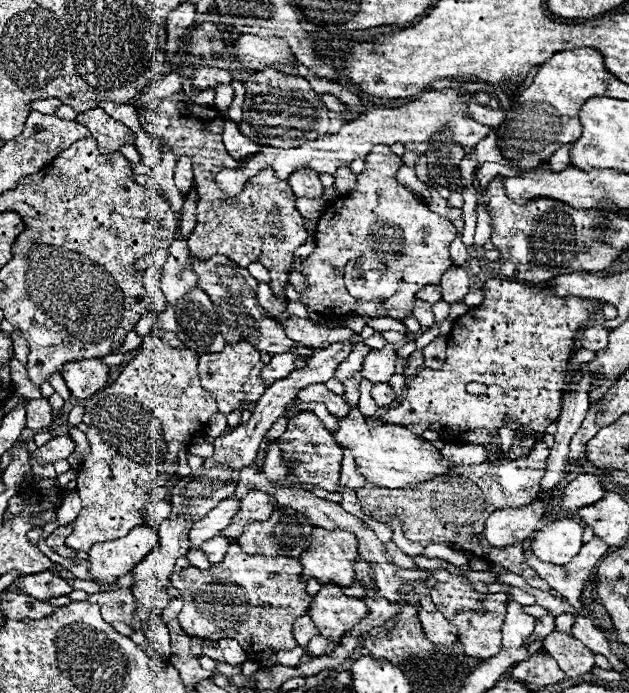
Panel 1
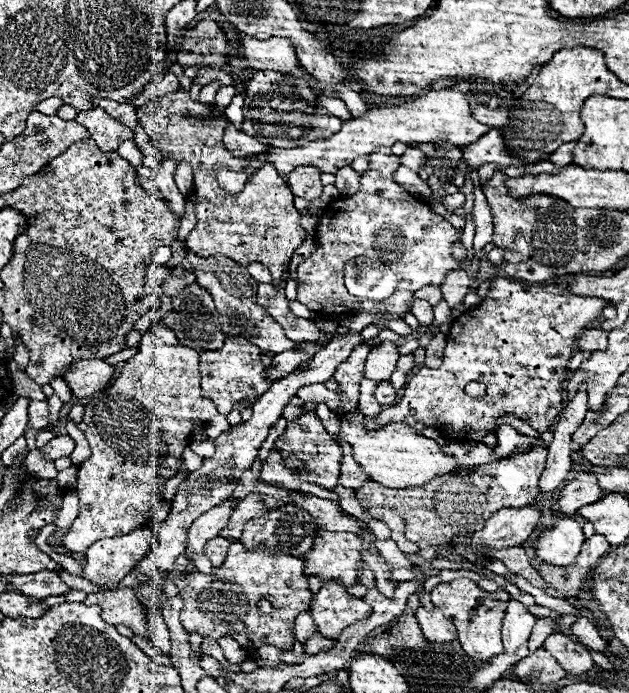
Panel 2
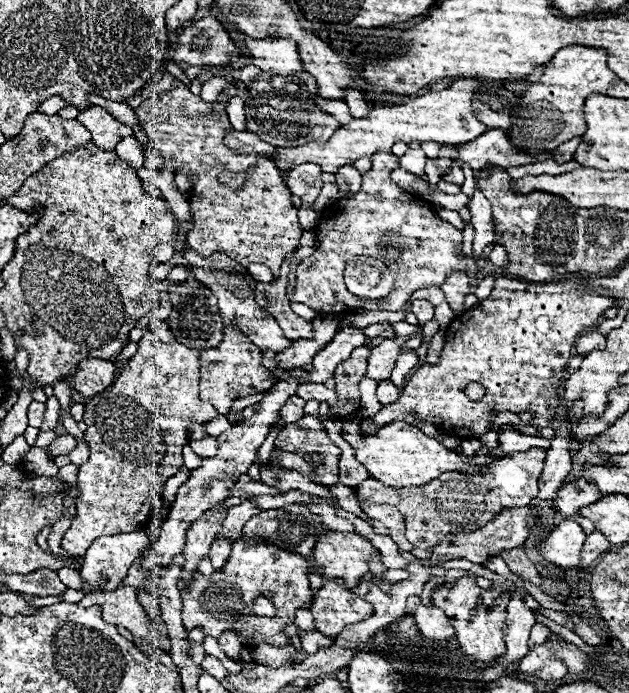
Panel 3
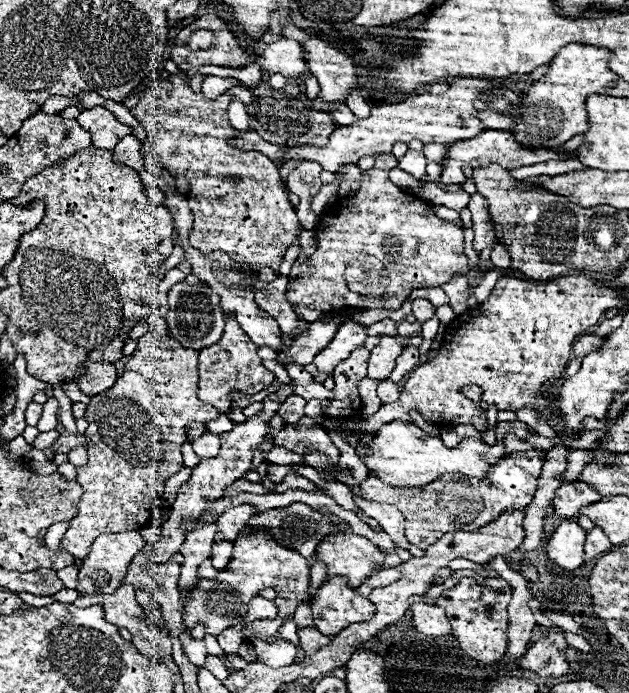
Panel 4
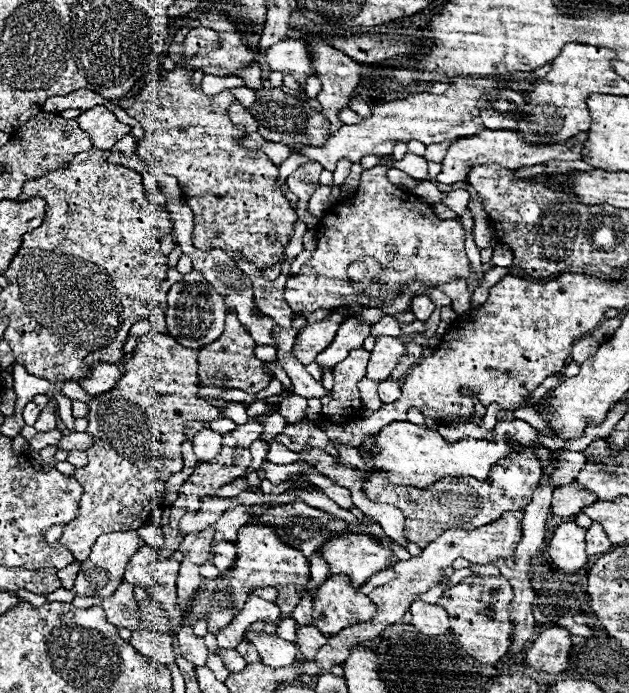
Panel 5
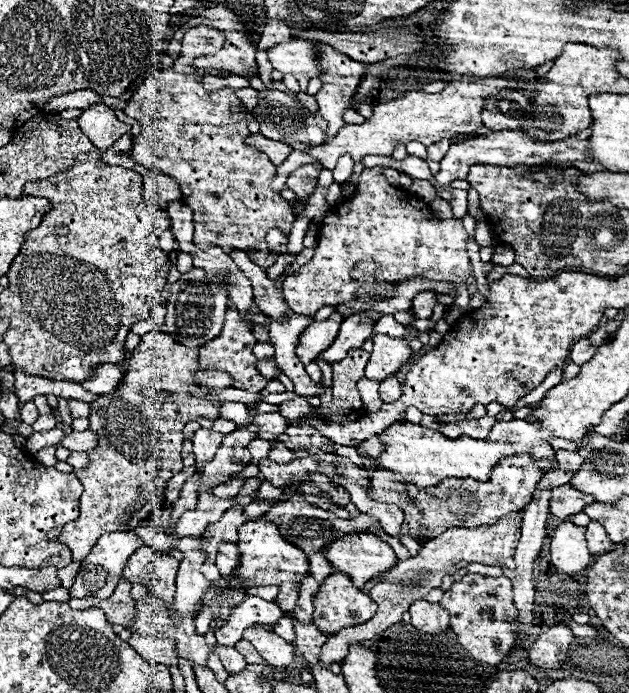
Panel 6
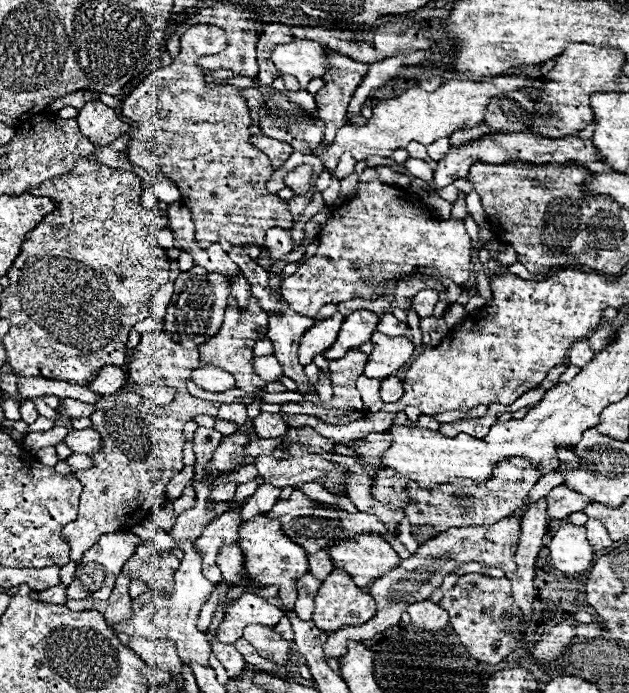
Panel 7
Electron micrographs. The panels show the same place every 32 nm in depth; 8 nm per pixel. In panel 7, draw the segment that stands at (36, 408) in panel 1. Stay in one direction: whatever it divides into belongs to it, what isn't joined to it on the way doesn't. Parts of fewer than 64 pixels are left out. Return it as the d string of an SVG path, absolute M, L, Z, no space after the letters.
M26 400L20 404L20 414L22 414L22 420L26 424L32 424L36 418L38 418L38 412L36 412L36 406L32 400Z

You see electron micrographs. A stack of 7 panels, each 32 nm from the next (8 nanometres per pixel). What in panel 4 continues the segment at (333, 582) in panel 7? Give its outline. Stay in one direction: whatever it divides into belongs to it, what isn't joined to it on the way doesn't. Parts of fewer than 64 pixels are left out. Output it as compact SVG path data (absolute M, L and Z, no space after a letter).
M332 576L312 596L314 626L326 636L336 636L350 624L366 622L374 612L374 604L354 592L344 576Z

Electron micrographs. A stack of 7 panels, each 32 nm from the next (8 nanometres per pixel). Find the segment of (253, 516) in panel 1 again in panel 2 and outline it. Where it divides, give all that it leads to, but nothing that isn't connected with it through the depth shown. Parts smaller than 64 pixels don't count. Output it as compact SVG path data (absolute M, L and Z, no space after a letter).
M250 494L250 496L246 496L246 498L242 498L240 504L232 510L226 528L222 528L222 532L220 532L218 536L230 538L230 540L232 540L232 538L240 538L242 528L244 528L244 524L246 524L248 520L260 518L262 514L268 512L268 510L262 506L260 500L262 500L262 494Z

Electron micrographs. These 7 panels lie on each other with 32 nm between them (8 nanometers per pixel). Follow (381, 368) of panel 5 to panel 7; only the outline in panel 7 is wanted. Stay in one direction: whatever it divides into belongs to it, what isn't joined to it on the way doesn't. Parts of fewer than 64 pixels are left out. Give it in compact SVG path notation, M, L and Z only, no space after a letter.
M382 332L372 334L372 354L368 356L364 374L368 378L384 380L398 372L414 354L414 344L406 336L386 336Z

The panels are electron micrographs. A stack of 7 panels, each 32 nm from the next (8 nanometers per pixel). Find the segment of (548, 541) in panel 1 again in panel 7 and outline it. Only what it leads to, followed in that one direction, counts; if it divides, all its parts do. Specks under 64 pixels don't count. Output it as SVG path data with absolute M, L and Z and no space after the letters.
M566 522L552 536L550 558L554 566L568 576L582 574L588 568L592 568L594 556L596 550L588 542L584 526L572 526Z

